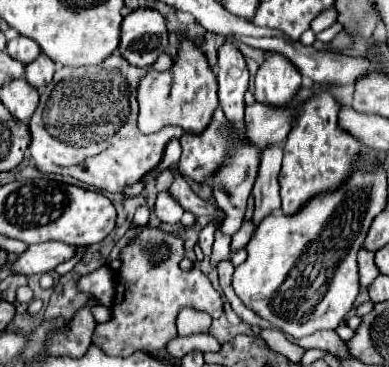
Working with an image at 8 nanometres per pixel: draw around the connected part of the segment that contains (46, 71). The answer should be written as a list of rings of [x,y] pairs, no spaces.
[[[40,54],[34,62],[26,64],[26,74],[24,74],[24,78],[26,78],[34,88],[40,88],[40,86],[44,86],[44,84],[48,84],[48,82],[52,80],[52,74],[54,74],[54,62],[52,62],[48,56]]]

